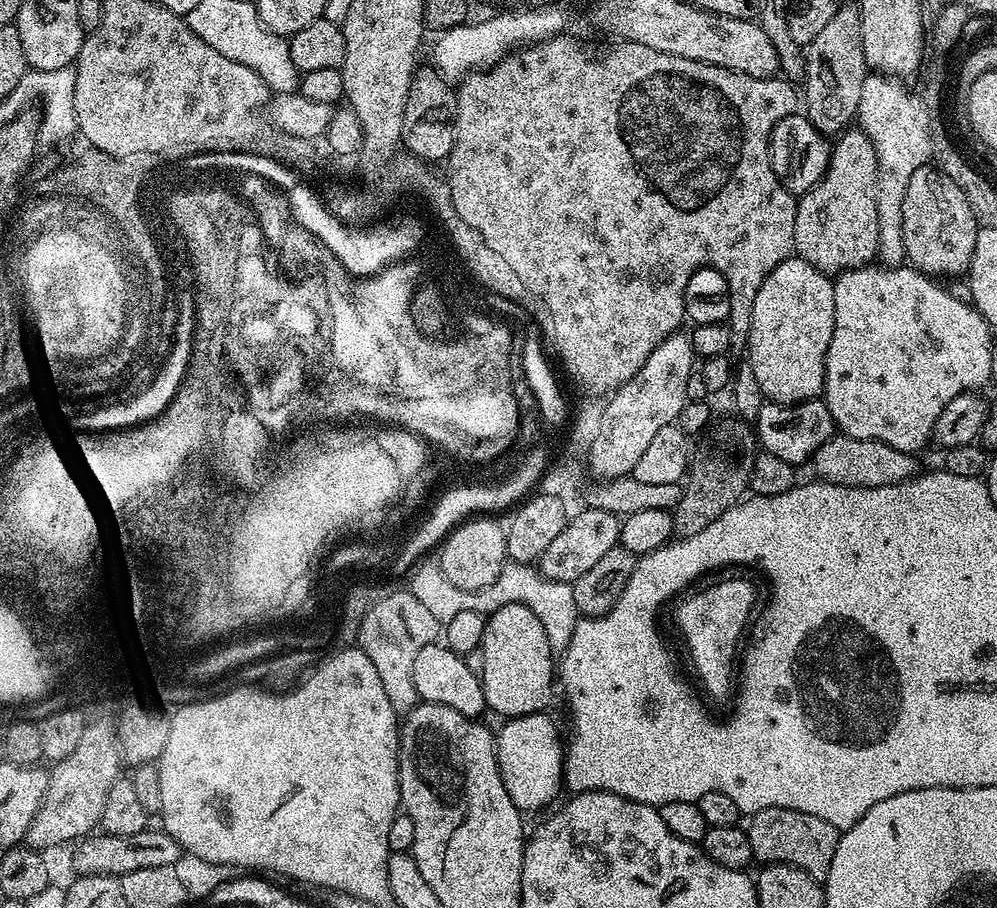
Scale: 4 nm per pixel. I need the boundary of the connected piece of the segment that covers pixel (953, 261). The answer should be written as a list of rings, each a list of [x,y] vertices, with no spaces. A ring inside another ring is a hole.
[[[925,166],[914,170],[914,175],[910,178],[910,186],[906,186],[906,198],[902,198],[902,238],[904,239],[904,255],[907,263],[911,267],[915,268],[917,272],[924,273],[925,276],[933,278],[944,278],[940,276],[956,276],[959,274],[967,273],[968,263],[972,261],[972,255],[974,254],[974,242],[976,241],[976,234],[978,231],[978,225],[974,218],[974,214],[971,213],[970,202],[967,201],[966,194],[954,183],[946,174],[942,174],[936,167]]]

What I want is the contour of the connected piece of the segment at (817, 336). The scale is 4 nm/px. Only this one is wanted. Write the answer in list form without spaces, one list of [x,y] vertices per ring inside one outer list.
[[[795,254],[788,257],[762,282],[762,290],[754,298],[754,310],[750,318],[750,334],[746,345],[746,363],[754,370],[754,378],[758,378],[758,386],[762,386],[762,394],[773,404],[801,404],[803,400],[815,400],[824,390],[824,367],[826,366],[826,350],[830,346],[830,338],[834,334],[834,280],[827,272],[819,272],[810,262]]]

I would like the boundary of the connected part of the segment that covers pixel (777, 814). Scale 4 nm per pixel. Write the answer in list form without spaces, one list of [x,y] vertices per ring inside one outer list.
[[[767,808],[755,813],[752,820],[746,824],[746,831],[750,838],[750,850],[753,857],[761,865],[766,864],[789,864],[795,868],[802,869],[810,874],[815,880],[823,881],[830,870],[830,862],[834,862],[834,850],[840,840],[840,832],[830,822],[822,818],[814,818],[814,814],[802,814],[802,810],[790,810],[789,808]]]

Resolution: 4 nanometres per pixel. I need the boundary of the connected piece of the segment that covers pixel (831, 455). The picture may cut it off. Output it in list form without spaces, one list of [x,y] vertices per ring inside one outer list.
[[[837,434],[819,448],[810,464],[811,467],[816,467],[816,472],[820,475],[817,477],[825,484],[837,484],[847,488],[873,488],[912,479],[918,472],[916,460],[913,453],[894,450],[894,446],[886,446],[886,442]]]

